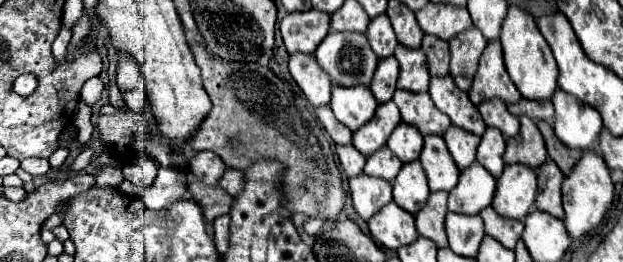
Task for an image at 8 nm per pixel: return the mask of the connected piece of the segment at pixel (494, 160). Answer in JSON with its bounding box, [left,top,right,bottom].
[477,128,505,178]

